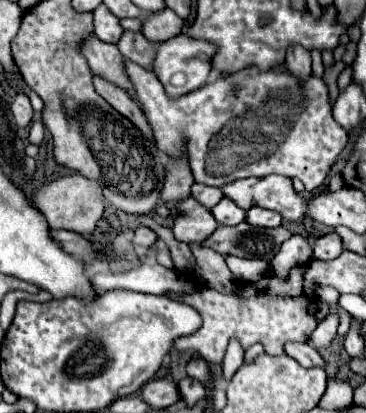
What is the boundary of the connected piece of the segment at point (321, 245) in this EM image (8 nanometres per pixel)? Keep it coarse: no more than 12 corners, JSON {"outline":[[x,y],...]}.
{"outline":[[336,233],[314,243],[314,259],[336,259],[344,247]]}

